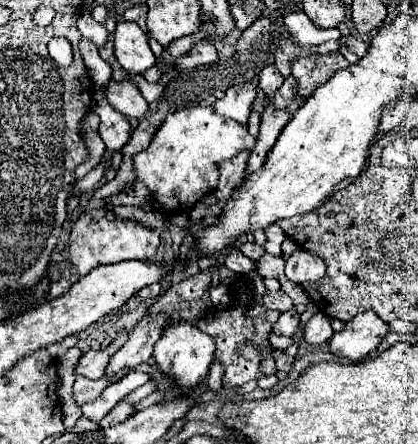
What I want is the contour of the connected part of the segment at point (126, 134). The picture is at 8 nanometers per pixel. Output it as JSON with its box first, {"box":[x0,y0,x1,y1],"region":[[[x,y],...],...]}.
{"box":[92,89,130,149],"region":[[[104,89],[95,91],[93,101],[92,109],[100,115],[100,137],[106,143],[106,149],[122,149],[130,139],[130,121],[110,107]]]}

